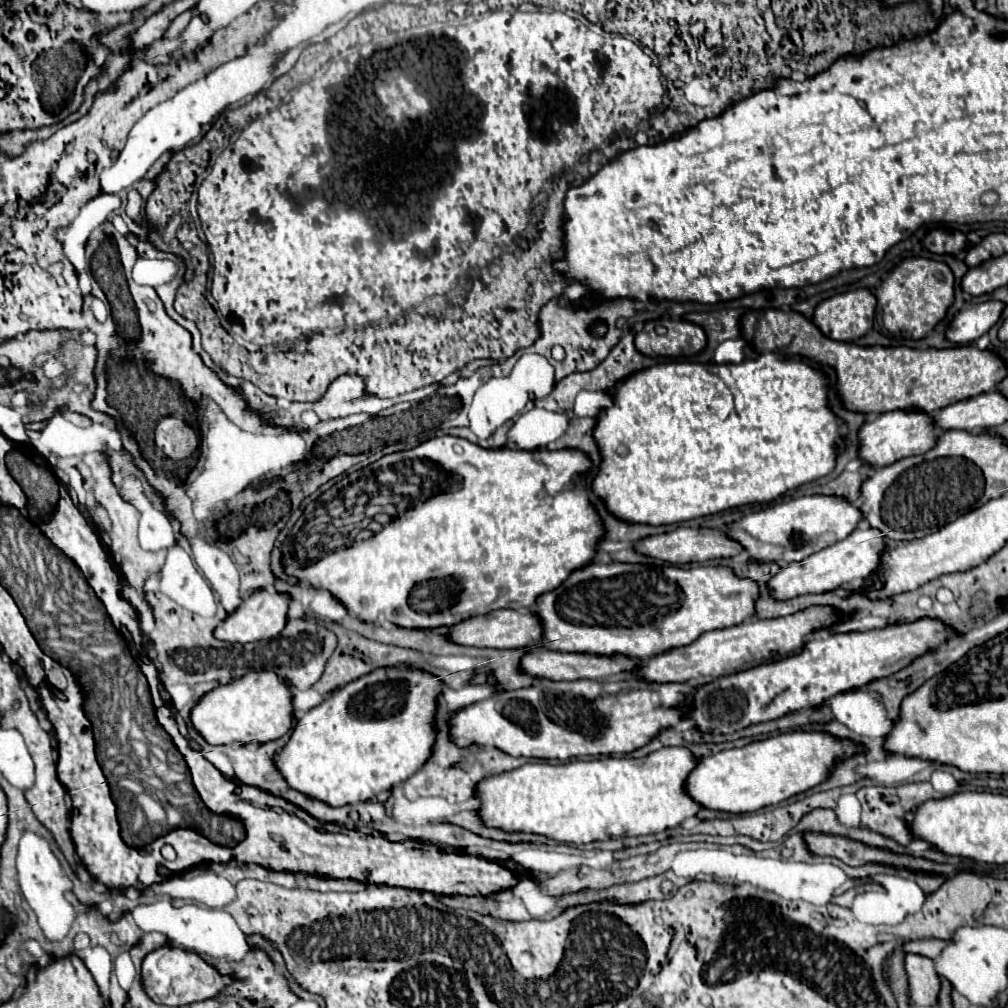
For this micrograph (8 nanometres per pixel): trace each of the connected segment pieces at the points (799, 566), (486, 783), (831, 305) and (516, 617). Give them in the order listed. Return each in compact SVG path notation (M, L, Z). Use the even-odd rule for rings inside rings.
M875 528L853 530L845 540L821 552L811 554L801 562L793 562L793 564L787 564L785 568L779 568L779 572L767 584L771 590L771 596L775 600L789 600L801 594L821 594L821 592L831 592L839 586L857 584L875 572L875 568L879 566L879 558L885 548L885 542L887 540Z
M661 748L645 758L599 758L573 760L565 764L523 764L517 770L483 778L475 786L479 798L479 818L487 828L505 832L541 834L555 842L589 844L595 840L619 840L625 836L657 834L665 828L679 826L685 818L695 816L699 806L687 796L685 780L695 768L695 756L687 748Z
M871 290L843 292L815 308L813 324L831 340L853 342L871 330L875 304L877 300Z
M493 610L491 614L479 618L467 618L449 628L447 640L453 644L463 646L477 646L477 648L525 648L529 644L539 642L541 638L541 622L535 612L517 612L517 610Z

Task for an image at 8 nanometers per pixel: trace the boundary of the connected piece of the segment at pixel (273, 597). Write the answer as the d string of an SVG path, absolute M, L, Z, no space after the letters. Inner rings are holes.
M259 590L251 598L243 600L233 614L227 614L223 624L215 628L213 636L219 640L239 642L239 644L275 638L287 624L287 606L289 606L289 596L277 594L275 590Z

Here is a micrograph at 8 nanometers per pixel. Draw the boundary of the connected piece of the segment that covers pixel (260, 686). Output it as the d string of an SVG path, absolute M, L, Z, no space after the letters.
M271 670L247 672L245 676L209 690L201 700L191 708L193 728L203 736L205 742L217 744L265 744L281 738L291 728L293 706L291 692L283 680Z

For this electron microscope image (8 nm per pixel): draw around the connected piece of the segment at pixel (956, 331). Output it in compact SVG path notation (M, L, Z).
M995 300L975 304L971 308L959 312L951 320L951 324L945 330L945 338L959 346L973 344L985 332L989 332L989 328L999 320L1001 310L1003 310L1003 304L995 302Z

